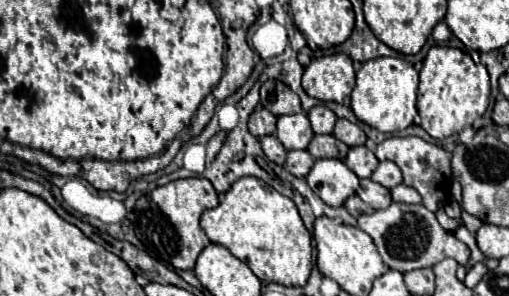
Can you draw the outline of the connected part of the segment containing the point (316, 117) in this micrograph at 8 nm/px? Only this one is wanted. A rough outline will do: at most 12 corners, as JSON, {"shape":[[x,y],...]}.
{"shape":[[318,104],[308,112],[314,134],[332,134],[336,114]]}

